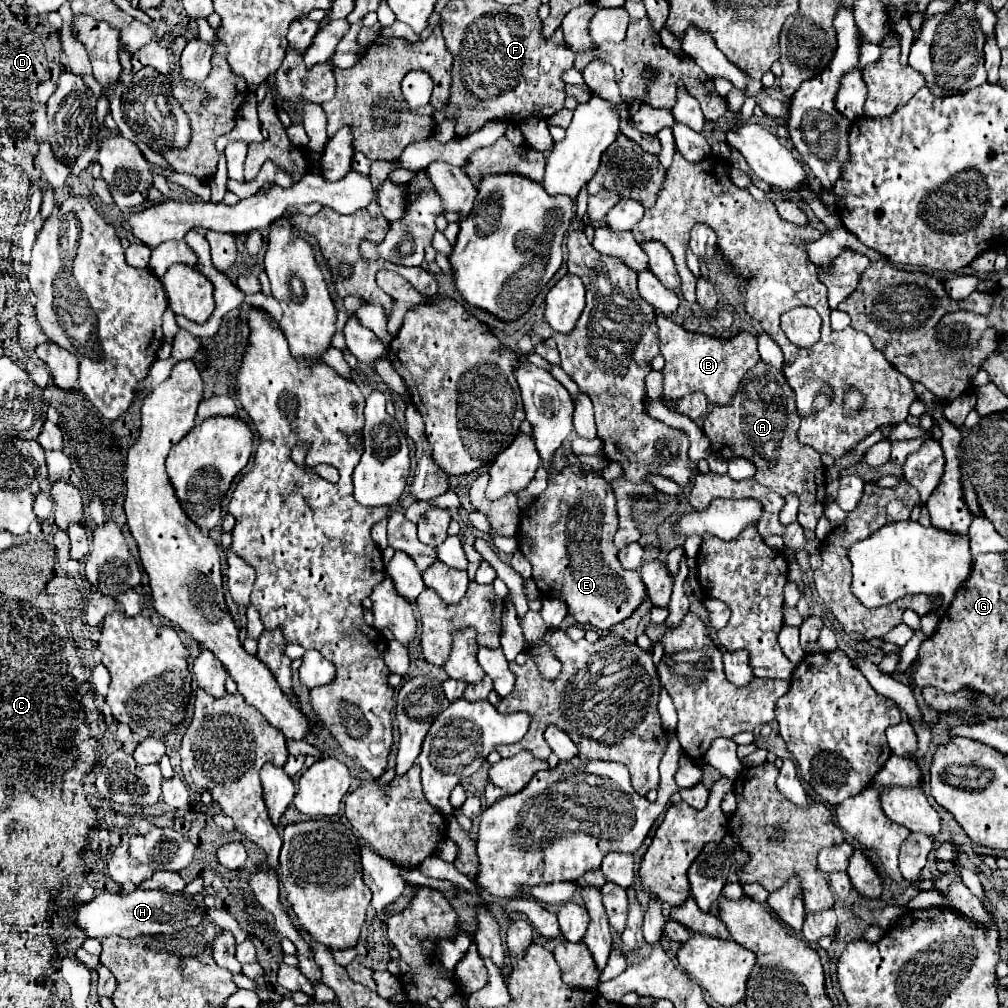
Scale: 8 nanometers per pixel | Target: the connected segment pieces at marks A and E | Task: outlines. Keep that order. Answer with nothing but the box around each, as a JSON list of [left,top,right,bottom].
[[702,363,826,529],[518,465,646,629]]

